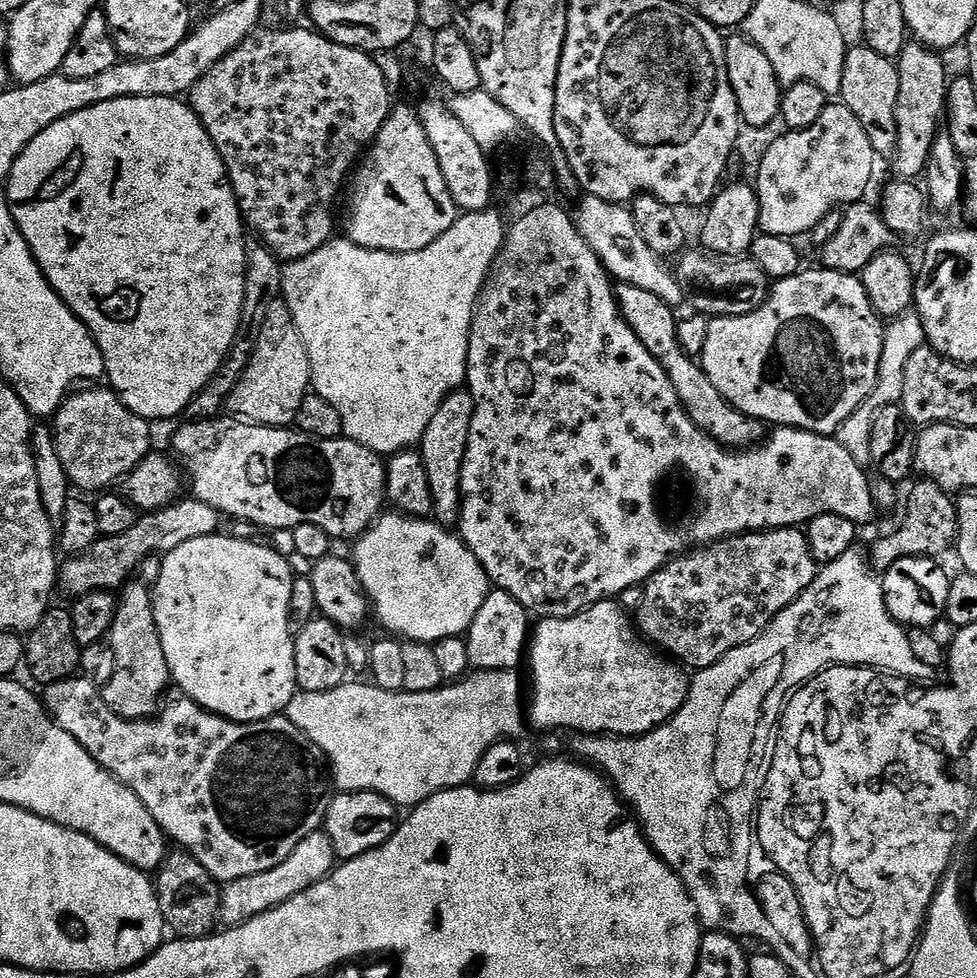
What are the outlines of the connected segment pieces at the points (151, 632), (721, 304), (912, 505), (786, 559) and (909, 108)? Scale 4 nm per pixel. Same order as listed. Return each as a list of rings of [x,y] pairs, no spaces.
[[[129,582],[119,589],[116,619],[119,624],[113,651],[114,674],[109,684],[102,688],[104,701],[116,716],[127,720],[153,719],[159,713],[162,701],[169,691],[170,677],[152,609],[152,588],[141,582]]]
[[[704,250],[699,251],[685,251],[674,264],[676,281],[687,307],[692,307],[693,313],[708,318],[741,316],[756,312],[768,301],[770,281],[758,262],[751,258],[725,258]]]
[[[921,479],[914,485],[904,504],[906,518],[902,528],[878,539],[868,549],[868,561],[875,573],[883,574],[898,560],[905,557],[925,556],[938,558],[955,543],[957,532],[956,503],[953,497],[932,480]]]
[[[799,527],[746,532],[743,536],[727,536],[714,544],[693,547],[668,561],[644,581],[638,609],[638,631],[645,641],[651,642],[685,669],[709,668],[730,654],[730,650],[746,646],[761,636],[766,626],[770,626],[786,606],[793,604],[812,585],[817,571],[807,535]]]
[[[919,42],[904,45],[902,54],[894,63],[898,70],[898,102],[896,121],[898,122],[898,142],[890,163],[895,175],[902,180],[919,181],[925,175],[932,147],[942,132],[942,121],[946,116],[948,102],[948,82],[950,73],[944,60],[935,48],[927,48]]]

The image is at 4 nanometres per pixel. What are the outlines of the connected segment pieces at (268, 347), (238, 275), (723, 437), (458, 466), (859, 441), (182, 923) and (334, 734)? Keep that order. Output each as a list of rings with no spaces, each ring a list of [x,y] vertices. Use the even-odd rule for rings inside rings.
[[[283,299],[276,300],[266,313],[266,322],[262,325],[262,334],[256,339],[250,366],[246,366],[238,386],[234,386],[234,394],[230,394],[227,415],[244,424],[286,428],[295,425],[298,406],[302,406],[311,388],[312,371],[306,346],[294,326],[290,306],[286,306]]]
[[[171,96],[170,98],[114,98],[114,102],[102,102],[98,106],[78,110],[74,114],[54,122],[54,126],[46,126],[46,130],[42,130],[42,134],[38,134],[38,138],[34,138],[30,142],[30,146],[26,146],[26,150],[22,150],[22,154],[14,162],[12,173],[9,174],[6,181],[6,191],[10,214],[22,234],[22,238],[26,238],[42,274],[48,280],[48,285],[55,290],[58,298],[62,298],[62,302],[66,302],[68,309],[87,326],[98,346],[98,350],[102,350],[106,380],[112,391],[119,396],[121,402],[131,412],[138,414],[143,420],[155,422],[155,420],[168,420],[171,416],[179,417],[186,410],[186,406],[202,390],[202,386],[206,386],[206,382],[210,382],[210,378],[214,378],[214,374],[220,369],[225,358],[228,357],[230,346],[236,341],[238,322],[242,318],[242,298],[246,294],[246,250],[248,249],[246,239],[244,240],[246,225],[243,216],[240,215],[240,207],[236,201],[232,183],[228,180],[228,171],[210,138],[210,134],[206,134],[202,122],[194,114],[192,107],[185,103],[183,99]]]
[[[617,283],[616,305],[620,308],[622,318],[634,334],[638,334],[638,342],[650,350],[650,354],[666,370],[666,378],[670,378],[670,386],[678,394],[678,402],[686,410],[690,422],[698,426],[711,440],[717,440],[723,448],[747,450],[763,441],[766,436],[766,425],[762,420],[755,420],[742,414],[718,390],[714,390],[714,382],[706,378],[704,366],[697,357],[691,356],[682,348],[678,340],[680,320],[676,316],[677,309],[673,305],[662,302],[658,294],[650,294],[650,290],[642,290],[639,286]]]
[[[467,390],[450,392],[442,406],[438,406],[418,445],[420,457],[426,466],[426,478],[430,478],[432,516],[437,524],[456,526],[460,522],[462,466],[466,458],[466,446],[470,442],[470,422],[474,422],[472,393]]]
[[[915,314],[899,316],[885,327],[878,382],[868,399],[862,402],[862,406],[858,406],[858,410],[854,410],[854,414],[850,414],[846,422],[842,422],[838,433],[840,444],[846,446],[846,450],[850,450],[850,454],[854,454],[860,464],[867,465],[870,461],[870,434],[874,430],[874,418],[886,406],[899,404],[902,398],[902,381],[906,378],[906,362],[910,362],[910,354],[914,354],[914,350],[925,347],[925,344],[924,327]]]
[[[183,850],[169,851],[160,863],[154,876],[154,887],[158,906],[164,915],[165,925],[172,928],[182,940],[201,940],[203,936],[211,936],[220,924],[221,881],[213,878],[190,853]]]
[[[503,668],[493,672],[476,670],[444,686],[448,688],[432,688],[429,692],[387,692],[371,682],[346,682],[329,692],[297,691],[286,715],[324,751],[340,792],[377,792],[391,804],[411,810],[435,792],[465,787],[490,746],[500,740],[520,738],[524,724],[526,728],[526,708],[520,705],[520,674]]]

